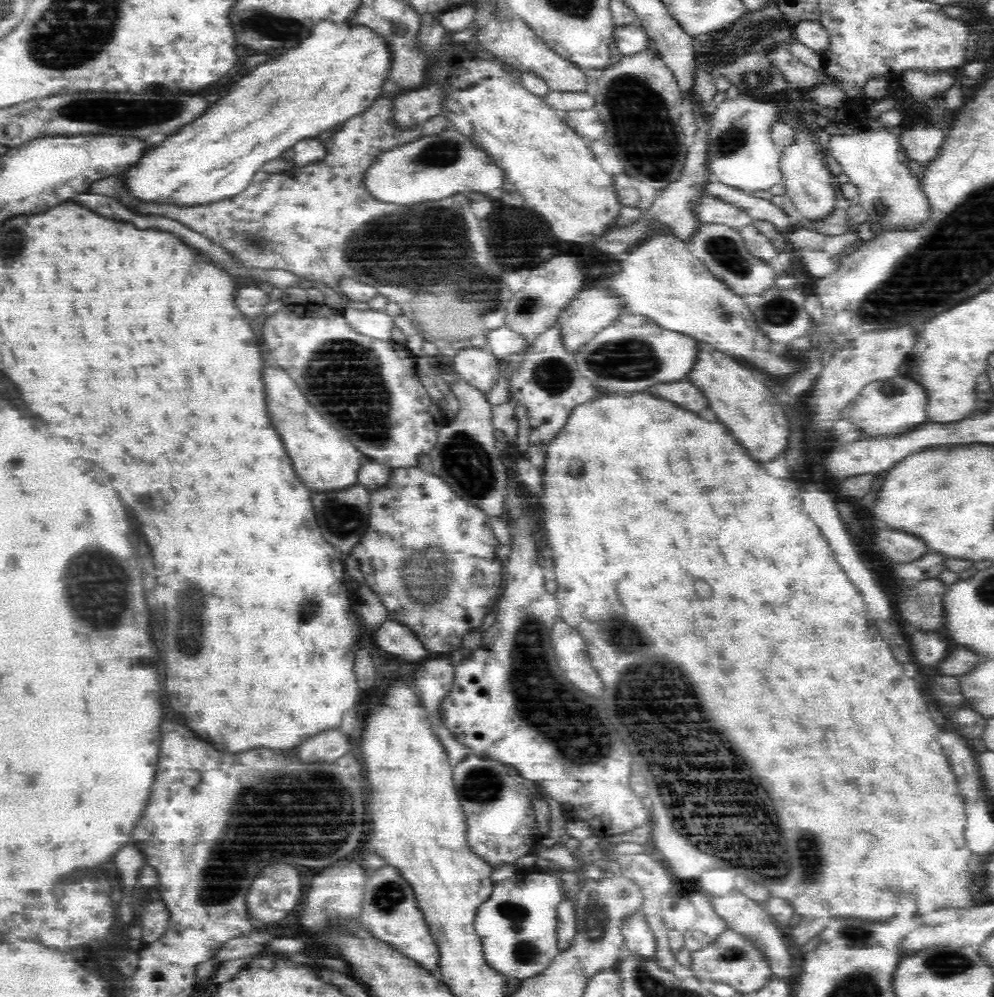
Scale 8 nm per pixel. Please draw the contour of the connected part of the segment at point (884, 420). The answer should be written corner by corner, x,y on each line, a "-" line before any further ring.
894,376
870,382
850,404
850,412
846,414
850,422
860,426
870,436
894,436
894,434
906,434
914,430
918,424
924,424
928,418
928,391
920,382
914,382
910,378

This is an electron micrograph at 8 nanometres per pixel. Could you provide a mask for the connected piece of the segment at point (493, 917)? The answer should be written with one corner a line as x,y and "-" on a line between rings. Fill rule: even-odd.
518,871
513,877
496,884
493,895
481,906
475,926
478,936
482,939
483,951
490,966
497,968
502,974
514,976
513,978
522,981
538,976
550,967
558,956
556,945
558,907
565,898
562,883
558,873

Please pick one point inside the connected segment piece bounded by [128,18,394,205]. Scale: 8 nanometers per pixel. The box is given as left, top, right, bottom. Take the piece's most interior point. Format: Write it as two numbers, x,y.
337,73

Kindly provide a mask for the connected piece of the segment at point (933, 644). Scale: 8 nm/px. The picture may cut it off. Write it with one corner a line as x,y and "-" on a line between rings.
934,631
914,632
910,638
910,646
914,652
916,664
920,664
922,668
924,666
937,668
938,664
948,658
948,652
952,649
950,642

